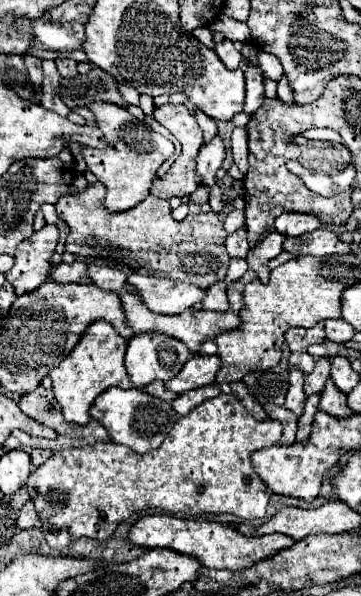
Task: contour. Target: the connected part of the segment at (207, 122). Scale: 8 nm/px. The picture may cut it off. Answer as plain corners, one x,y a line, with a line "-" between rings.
194,109
194,117
196,117
198,125
200,125
202,131
204,131
204,141
212,139
212,135
216,135
216,121
214,121
212,117
204,115
200,109

